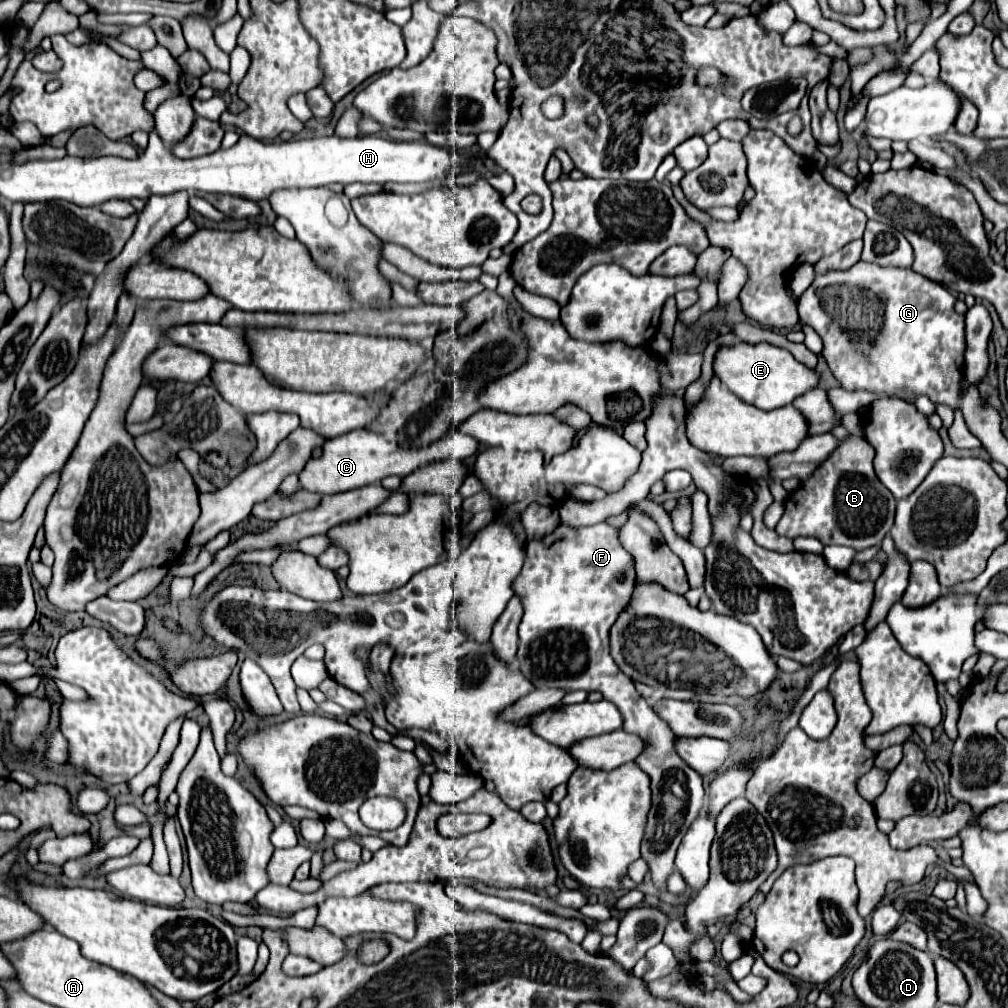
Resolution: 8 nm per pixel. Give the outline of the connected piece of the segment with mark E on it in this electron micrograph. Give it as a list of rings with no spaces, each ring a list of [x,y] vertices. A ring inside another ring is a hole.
[[[736,341],[732,345],[720,345],[712,365],[722,385],[726,385],[734,395],[738,395],[738,399],[766,411],[790,405],[798,395],[814,389],[818,383],[818,373],[814,369],[808,369],[800,361],[796,361],[788,349],[766,341]]]

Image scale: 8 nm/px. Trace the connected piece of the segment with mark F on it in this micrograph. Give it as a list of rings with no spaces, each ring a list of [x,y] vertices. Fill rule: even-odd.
[[[560,523],[550,535],[534,541],[526,541],[526,555],[524,555],[524,567],[514,581],[514,595],[522,595],[522,623],[520,623],[520,641],[518,641],[518,661],[520,671],[534,683],[536,689],[566,689],[566,691],[600,691],[606,701],[614,703],[618,711],[622,713],[622,729],[630,731],[634,735],[642,735],[646,739],[646,751],[634,759],[646,775],[650,775],[650,789],[652,789],[652,807],[648,811],[646,819],[646,835],[642,837],[642,859],[650,867],[652,883],[658,891],[666,889],[666,879],[670,873],[674,873],[674,857],[676,849],[694,823],[694,819],[700,815],[702,809],[702,777],[688,767],[674,751],[674,733],[670,731],[668,723],[662,721],[648,701],[634,689],[634,683],[630,677],[626,677],[608,651],[608,631],[610,625],[616,621],[620,611],[630,603],[630,595],[636,583],[636,571],[634,571],[634,559],[630,553],[624,551],[624,547],[618,541],[618,531],[608,523],[598,523],[590,527],[566,527]]]

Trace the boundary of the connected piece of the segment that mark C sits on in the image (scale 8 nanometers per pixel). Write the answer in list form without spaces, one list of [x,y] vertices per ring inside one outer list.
[[[350,431],[346,435],[338,435],[334,439],[326,439],[322,445],[322,455],[320,457],[312,457],[306,467],[300,471],[298,479],[300,479],[300,487],[312,493],[320,493],[320,495],[334,495],[334,493],[342,493],[348,489],[358,489],[364,485],[372,485],[382,481],[388,475],[398,475],[398,477],[406,477],[410,475],[414,469],[418,469],[424,463],[430,461],[440,461],[440,459],[458,459],[464,461],[466,457],[474,455],[478,451],[478,443],[474,443],[472,437],[468,435],[460,435],[460,433],[452,433],[446,435],[444,439],[432,443],[430,447],[422,447],[422,449],[402,449],[396,445],[388,445],[384,435],[372,433],[372,431]]]

